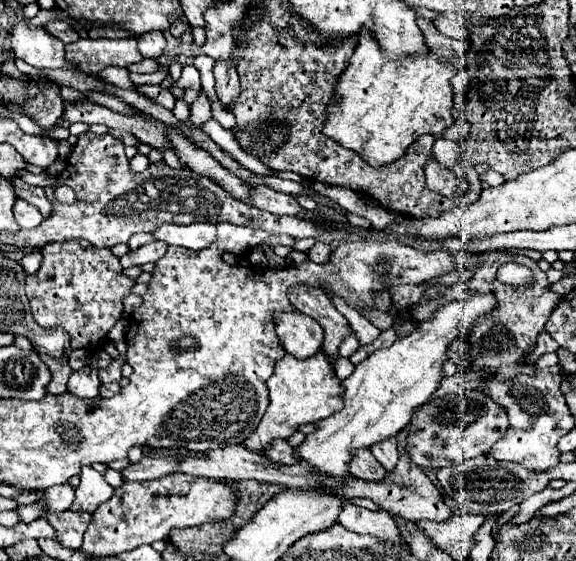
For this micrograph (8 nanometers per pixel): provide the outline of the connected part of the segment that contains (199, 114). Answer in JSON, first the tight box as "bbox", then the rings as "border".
{"bbox":[183,90,211,130],"border":[[[203,90],[199,92],[197,102],[193,102],[189,106],[189,112],[191,112],[189,118],[183,122],[187,126],[193,126],[193,128],[199,128],[201,130],[203,124],[211,120],[211,104],[209,104],[209,98],[207,98],[207,94]]]}

